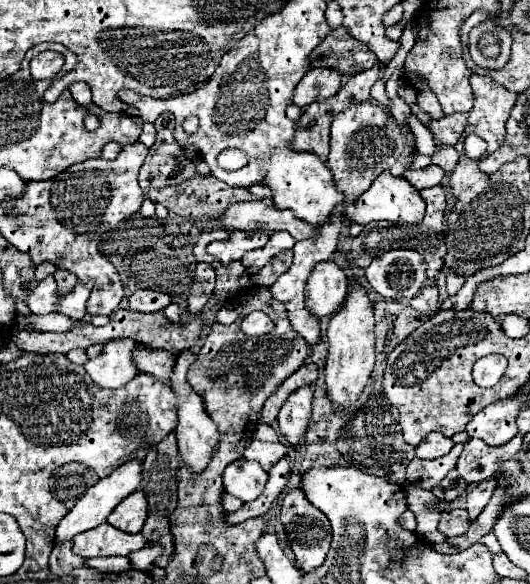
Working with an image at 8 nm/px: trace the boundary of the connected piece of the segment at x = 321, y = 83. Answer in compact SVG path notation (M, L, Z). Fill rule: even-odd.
M312 68L296 86L294 104L300 108L306 108L314 102L322 102L334 96L340 90L340 84L342 84L342 74L338 74L336 70Z

